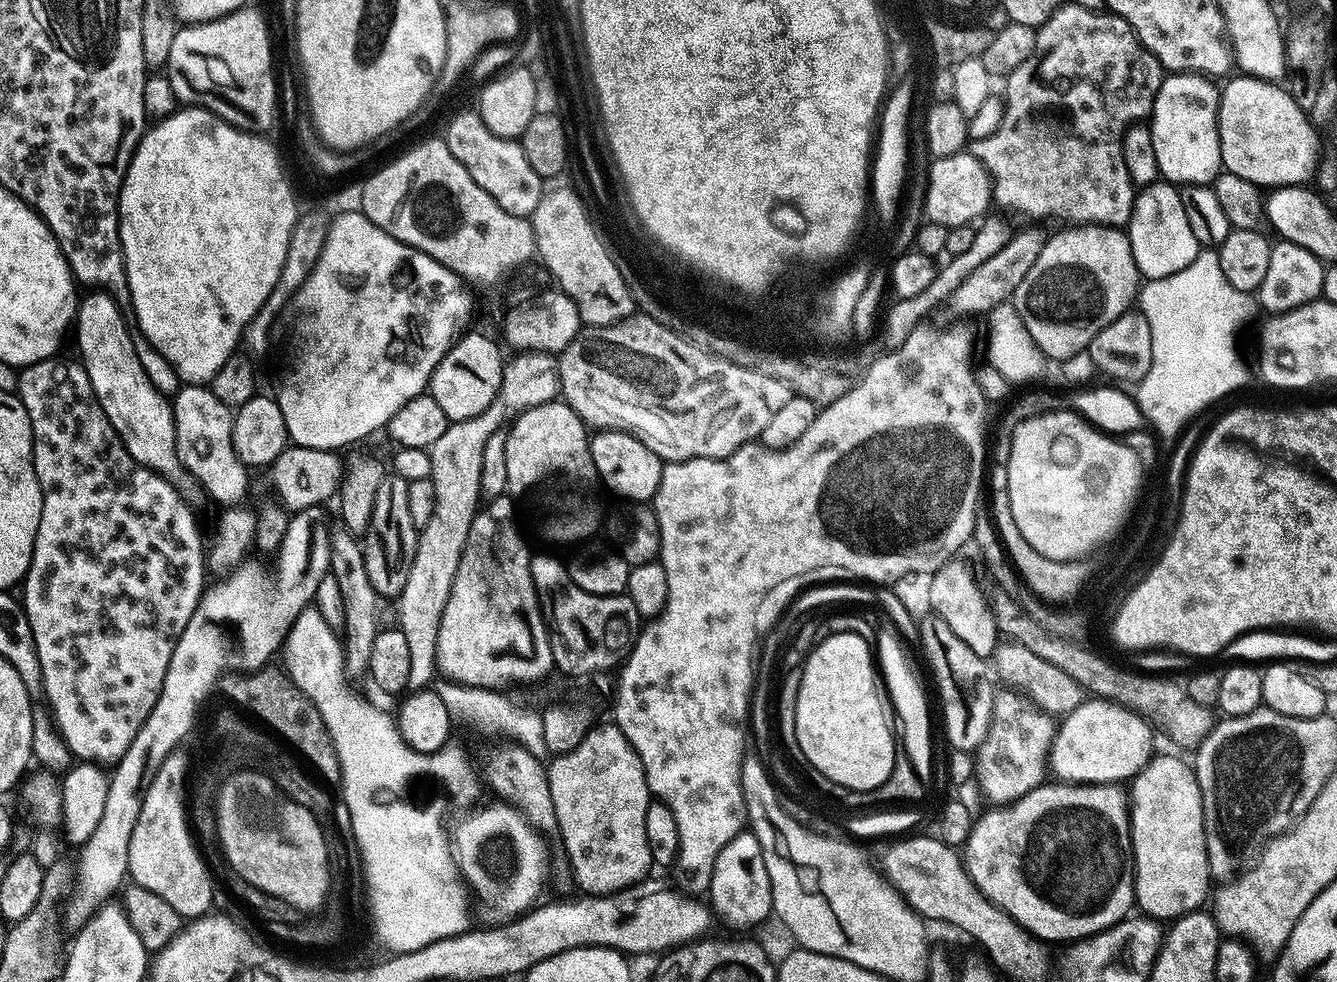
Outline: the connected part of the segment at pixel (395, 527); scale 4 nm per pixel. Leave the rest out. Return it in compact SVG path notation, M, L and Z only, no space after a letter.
M385 475L378 490L378 498L374 500L371 526L362 538L366 574L370 574L370 586L374 586L374 590L382 598L399 597L406 586L406 578L410 578L410 566L414 563L418 530L410 519L409 483L401 476Z

